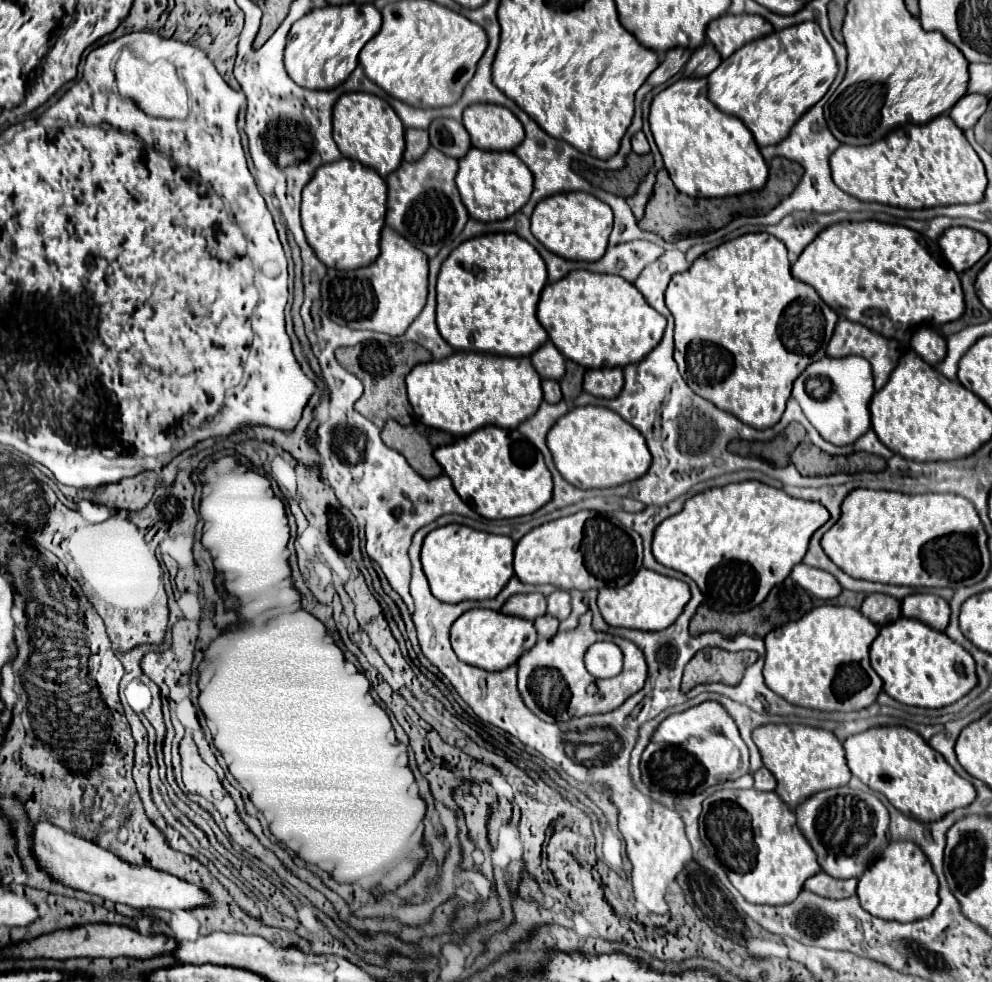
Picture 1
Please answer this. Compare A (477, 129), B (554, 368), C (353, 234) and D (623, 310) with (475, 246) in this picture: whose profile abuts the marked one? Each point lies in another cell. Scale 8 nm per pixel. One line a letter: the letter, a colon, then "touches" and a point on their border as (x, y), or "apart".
A: apart
B: touches (538, 348)
C: apart
D: touches (536, 313)

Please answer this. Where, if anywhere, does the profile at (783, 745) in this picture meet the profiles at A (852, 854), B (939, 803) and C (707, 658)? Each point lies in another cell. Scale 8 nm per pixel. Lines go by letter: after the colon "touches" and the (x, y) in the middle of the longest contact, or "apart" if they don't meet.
A: touches (821, 790)
B: touches (846, 761)
C: apart

